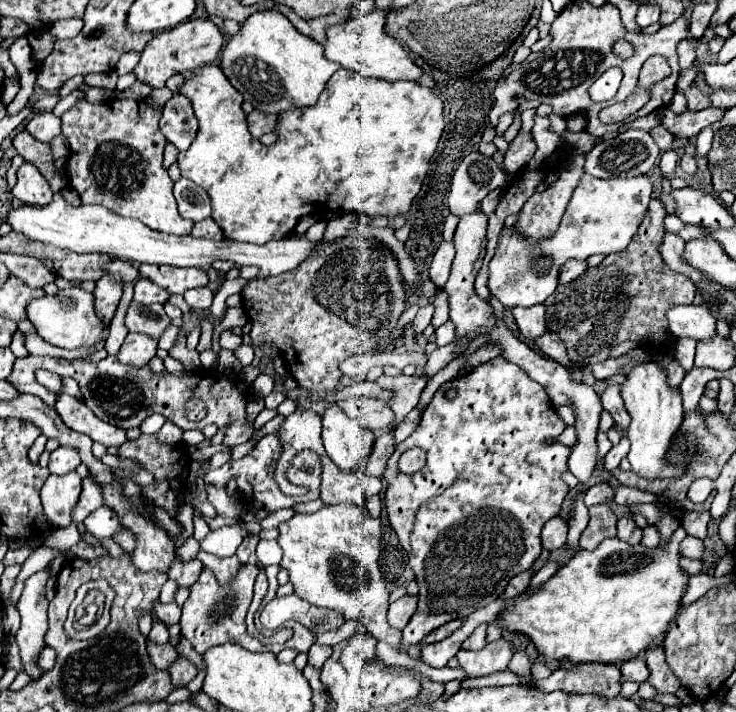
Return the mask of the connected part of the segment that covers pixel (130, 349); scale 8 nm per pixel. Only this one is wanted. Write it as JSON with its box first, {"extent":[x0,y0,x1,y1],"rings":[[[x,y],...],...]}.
{"extent":[117,332,157,368],"rings":[[[129,332],[117,354],[117,360],[121,364],[141,368],[141,366],[149,364],[149,360],[155,356],[155,350],[157,350],[157,344],[149,336]]]}

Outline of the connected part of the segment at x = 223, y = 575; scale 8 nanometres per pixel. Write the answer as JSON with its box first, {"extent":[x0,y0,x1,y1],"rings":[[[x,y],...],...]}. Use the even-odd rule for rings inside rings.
{"extent":[197,550,241,584],"rings":[[[199,550],[197,558],[203,562],[205,568],[213,570],[219,584],[231,584],[231,580],[235,580],[239,568],[241,568],[241,562],[237,556],[229,556],[229,558],[219,558],[219,556],[213,556],[213,554],[207,554],[203,550]]]}

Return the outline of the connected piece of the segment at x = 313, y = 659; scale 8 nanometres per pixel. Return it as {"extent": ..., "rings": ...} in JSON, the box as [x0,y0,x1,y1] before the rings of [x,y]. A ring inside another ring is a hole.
{"extent":[308,644,332,668],"rings":[[[314,644],[308,651],[308,663],[316,668],[321,668],[331,654],[332,648],[330,646]]]}

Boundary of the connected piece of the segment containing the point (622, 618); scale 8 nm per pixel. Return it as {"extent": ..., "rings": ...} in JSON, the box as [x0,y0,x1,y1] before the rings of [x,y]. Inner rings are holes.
{"extent":[501,526,689,664],"rings":[[[679,526],[671,534],[669,542],[659,544],[657,548],[645,548],[643,544],[631,546],[617,538],[607,538],[595,550],[579,550],[543,584],[539,592],[507,608],[501,614],[503,626],[527,634],[545,660],[569,658],[571,662],[615,664],[623,660],[643,658],[651,644],[665,640],[669,624],[681,610],[681,598],[689,582],[689,574],[679,566],[679,544],[683,536],[687,534],[683,526]]]}

